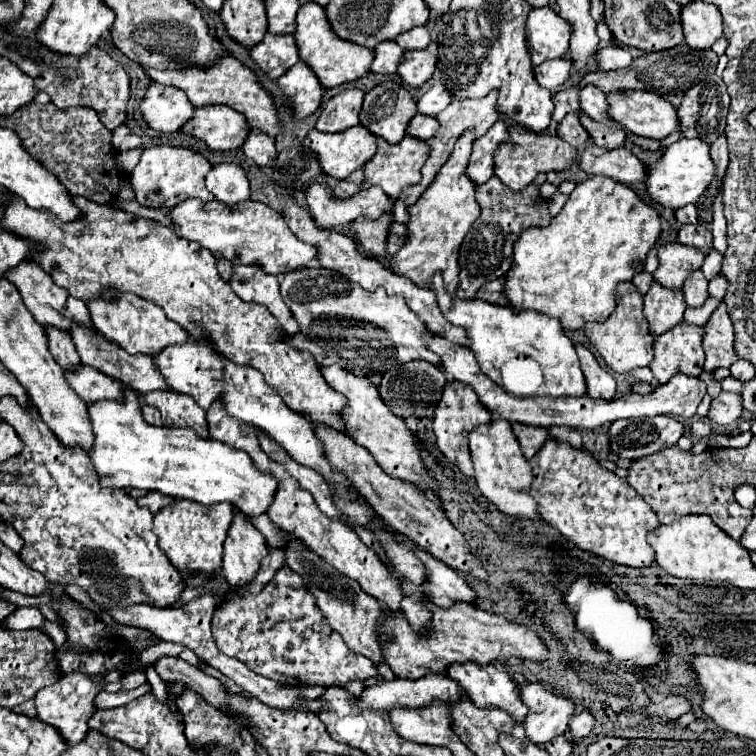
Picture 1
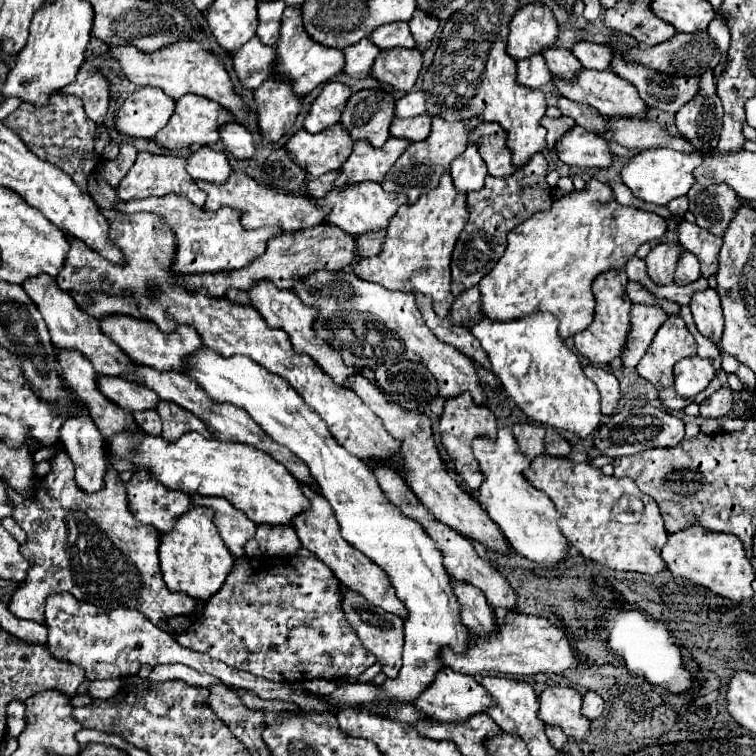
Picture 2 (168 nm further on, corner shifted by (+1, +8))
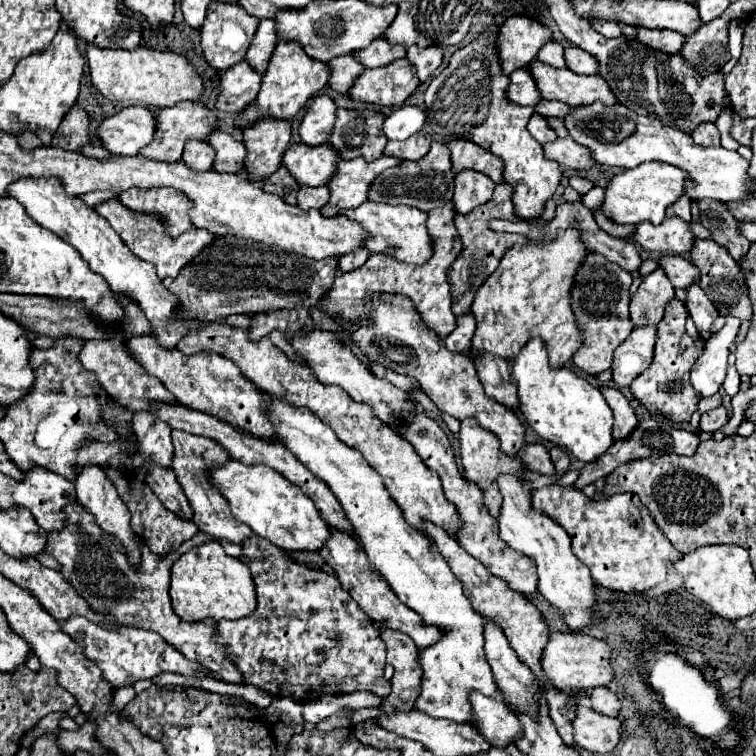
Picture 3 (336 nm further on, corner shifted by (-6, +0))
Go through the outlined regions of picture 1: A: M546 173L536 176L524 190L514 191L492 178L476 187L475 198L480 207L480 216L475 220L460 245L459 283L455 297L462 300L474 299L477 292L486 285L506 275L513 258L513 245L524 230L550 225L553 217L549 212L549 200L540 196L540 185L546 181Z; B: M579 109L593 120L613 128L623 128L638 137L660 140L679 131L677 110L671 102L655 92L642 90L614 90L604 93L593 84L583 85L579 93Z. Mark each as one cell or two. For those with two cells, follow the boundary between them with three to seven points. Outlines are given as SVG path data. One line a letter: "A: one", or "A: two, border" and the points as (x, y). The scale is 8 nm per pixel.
A: one
B: two, border (606, 93), (606, 114), (619, 126)

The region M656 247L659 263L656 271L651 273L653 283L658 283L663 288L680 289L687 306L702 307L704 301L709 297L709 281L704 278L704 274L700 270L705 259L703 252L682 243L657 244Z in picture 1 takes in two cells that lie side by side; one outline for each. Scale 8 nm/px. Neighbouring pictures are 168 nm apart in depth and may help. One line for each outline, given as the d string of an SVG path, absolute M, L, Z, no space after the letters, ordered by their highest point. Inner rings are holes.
M682 243L657 244L656 247L659 263L651 274L653 283L663 288L682 288L686 277L700 270L705 259L702 251Z
M701 270L691 272L690 276L683 281L682 288L679 288L683 294L683 300L687 306L697 308L705 303L709 297L709 281L704 278Z

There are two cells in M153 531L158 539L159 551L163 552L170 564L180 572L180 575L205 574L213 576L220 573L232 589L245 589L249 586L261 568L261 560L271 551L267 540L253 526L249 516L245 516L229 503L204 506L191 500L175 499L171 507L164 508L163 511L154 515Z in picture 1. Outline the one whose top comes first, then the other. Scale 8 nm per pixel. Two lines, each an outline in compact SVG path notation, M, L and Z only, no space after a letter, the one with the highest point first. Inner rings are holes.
M175 499L171 507L154 515L153 531L158 539L159 551L163 552L180 575L213 576L223 564L223 545L233 519L233 504L204 506L191 500Z
M233 507L232 520L223 545L221 574L232 589L245 589L261 568L261 560L269 554L269 546L249 516Z

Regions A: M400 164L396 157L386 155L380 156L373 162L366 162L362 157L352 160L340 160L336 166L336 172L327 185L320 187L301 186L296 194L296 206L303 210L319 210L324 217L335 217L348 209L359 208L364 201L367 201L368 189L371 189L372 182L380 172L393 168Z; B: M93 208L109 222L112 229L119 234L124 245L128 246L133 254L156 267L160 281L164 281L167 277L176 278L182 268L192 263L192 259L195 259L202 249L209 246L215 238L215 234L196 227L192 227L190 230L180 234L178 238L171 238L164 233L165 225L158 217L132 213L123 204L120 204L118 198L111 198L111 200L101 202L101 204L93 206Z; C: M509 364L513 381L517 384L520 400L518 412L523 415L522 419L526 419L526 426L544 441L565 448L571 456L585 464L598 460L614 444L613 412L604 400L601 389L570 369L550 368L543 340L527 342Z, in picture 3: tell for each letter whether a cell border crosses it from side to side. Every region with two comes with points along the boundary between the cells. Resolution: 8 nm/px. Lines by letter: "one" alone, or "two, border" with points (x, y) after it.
A: two, border (327, 185), (328, 198), (319, 211)
B: one
C: one

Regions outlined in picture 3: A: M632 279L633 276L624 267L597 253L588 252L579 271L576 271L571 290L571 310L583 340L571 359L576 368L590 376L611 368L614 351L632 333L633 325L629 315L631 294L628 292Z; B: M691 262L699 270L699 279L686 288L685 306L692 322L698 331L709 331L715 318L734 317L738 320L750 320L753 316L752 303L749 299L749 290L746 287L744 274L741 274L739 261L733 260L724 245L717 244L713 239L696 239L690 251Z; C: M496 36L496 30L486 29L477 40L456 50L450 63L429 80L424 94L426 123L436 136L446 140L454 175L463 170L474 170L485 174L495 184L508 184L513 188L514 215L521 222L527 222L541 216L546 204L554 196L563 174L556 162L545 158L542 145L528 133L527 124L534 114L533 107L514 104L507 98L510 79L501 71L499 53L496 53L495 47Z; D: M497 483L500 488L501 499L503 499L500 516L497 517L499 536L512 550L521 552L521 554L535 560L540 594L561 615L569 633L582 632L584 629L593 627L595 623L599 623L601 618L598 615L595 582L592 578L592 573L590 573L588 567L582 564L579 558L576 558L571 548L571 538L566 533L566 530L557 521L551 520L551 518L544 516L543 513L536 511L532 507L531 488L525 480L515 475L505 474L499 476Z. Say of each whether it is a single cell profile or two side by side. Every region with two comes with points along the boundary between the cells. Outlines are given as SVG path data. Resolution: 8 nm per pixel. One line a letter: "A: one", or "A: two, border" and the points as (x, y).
A: one
B: two, border (698, 282), (703, 292), (714, 305), (718, 316)
C: two, border (446, 140), (449, 138), (463, 138), (491, 151), (503, 164), (502, 182)
D: one

